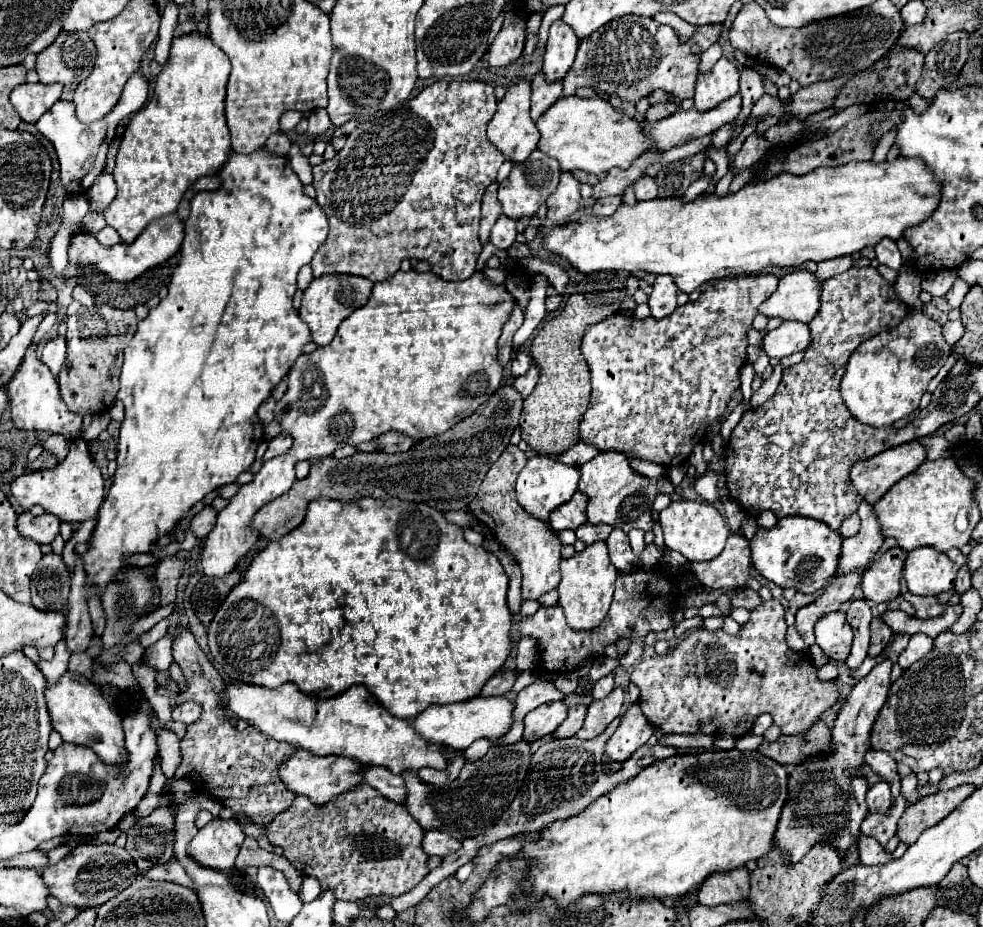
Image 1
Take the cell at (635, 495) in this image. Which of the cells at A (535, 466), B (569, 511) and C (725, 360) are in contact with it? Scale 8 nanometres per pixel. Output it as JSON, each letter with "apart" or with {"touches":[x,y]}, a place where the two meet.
{"A":{"touches":[579,478]},"B":{"touches":[584,504]},"C":{"touches":[616,451]}}

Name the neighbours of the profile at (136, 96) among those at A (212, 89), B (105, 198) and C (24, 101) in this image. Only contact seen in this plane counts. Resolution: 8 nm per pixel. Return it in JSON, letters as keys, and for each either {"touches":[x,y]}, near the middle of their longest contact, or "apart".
{"A":{"touches":[140,108]},"B":{"touches":[94,180]},"C":{"touches":[46,110]}}

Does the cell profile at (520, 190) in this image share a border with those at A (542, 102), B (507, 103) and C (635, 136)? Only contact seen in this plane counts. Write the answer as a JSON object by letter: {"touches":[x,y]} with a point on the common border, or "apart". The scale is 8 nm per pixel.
{"A":"apart","B":{"touches":[526,158]},"C":{"touches":[552,157]}}

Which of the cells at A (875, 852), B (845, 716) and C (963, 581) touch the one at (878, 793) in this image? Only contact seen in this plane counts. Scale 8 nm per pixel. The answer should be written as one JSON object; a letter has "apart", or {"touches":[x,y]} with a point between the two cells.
{"A":"apart","B":{"touches":[865,801]},"C":"apart"}

